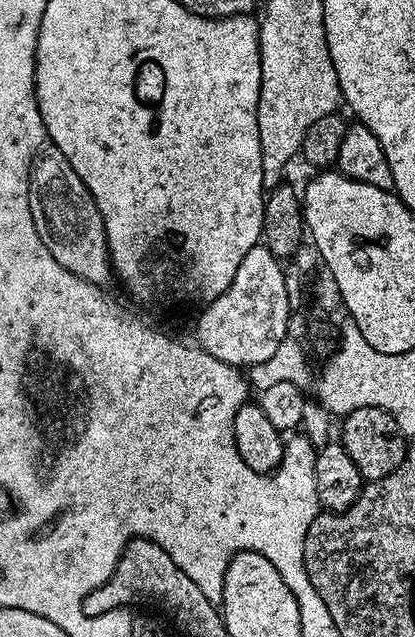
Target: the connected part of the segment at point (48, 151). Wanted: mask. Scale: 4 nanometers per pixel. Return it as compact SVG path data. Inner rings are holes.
M46 146L33 164L29 201L33 204L35 229L55 261L88 283L105 285L109 275L111 279L111 264L109 239L105 235L99 205L95 205L79 173L71 169L71 161L67 161L67 157L63 157L63 153L59 153L55 146Z

